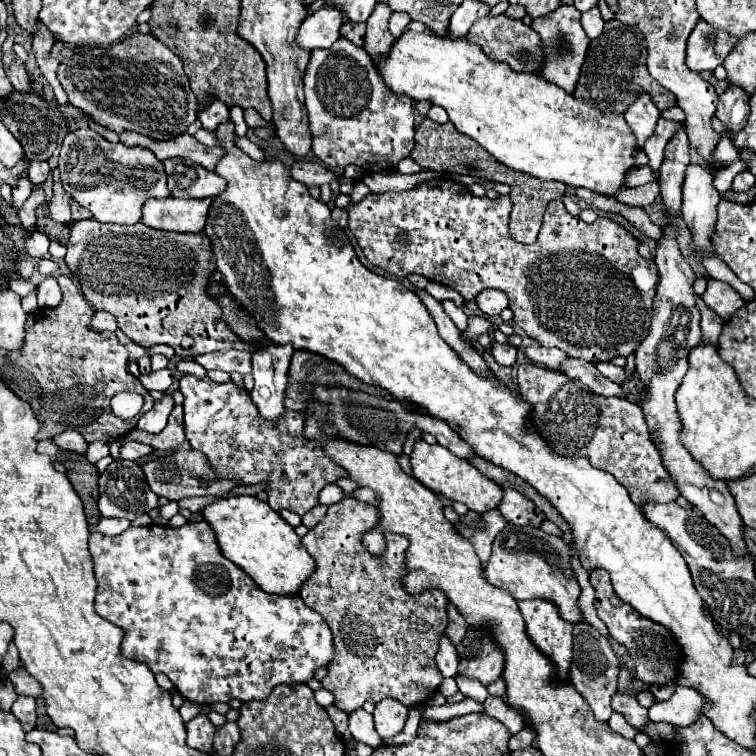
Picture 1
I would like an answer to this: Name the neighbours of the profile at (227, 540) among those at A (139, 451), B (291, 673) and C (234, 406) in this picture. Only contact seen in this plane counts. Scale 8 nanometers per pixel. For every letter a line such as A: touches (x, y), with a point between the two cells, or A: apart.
A: apart
B: touches (242, 568)
C: touches (271, 507)

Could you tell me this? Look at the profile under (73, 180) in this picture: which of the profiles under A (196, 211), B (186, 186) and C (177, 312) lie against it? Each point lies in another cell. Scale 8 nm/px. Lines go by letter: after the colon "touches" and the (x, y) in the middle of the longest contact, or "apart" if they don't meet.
A: touches (148, 198)
B: touches (166, 178)
C: touches (114, 223)

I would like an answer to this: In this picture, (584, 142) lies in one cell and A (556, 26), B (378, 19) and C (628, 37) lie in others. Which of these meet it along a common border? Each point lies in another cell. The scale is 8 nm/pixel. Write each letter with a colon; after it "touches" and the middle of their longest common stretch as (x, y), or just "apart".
A: touches (555, 84)
B: touches (387, 51)
C: touches (594, 107)

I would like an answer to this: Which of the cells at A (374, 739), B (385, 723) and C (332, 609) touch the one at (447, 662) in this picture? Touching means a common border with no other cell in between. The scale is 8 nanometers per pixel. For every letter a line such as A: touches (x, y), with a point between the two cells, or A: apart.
A: apart
B: apart
C: touches (435, 657)

